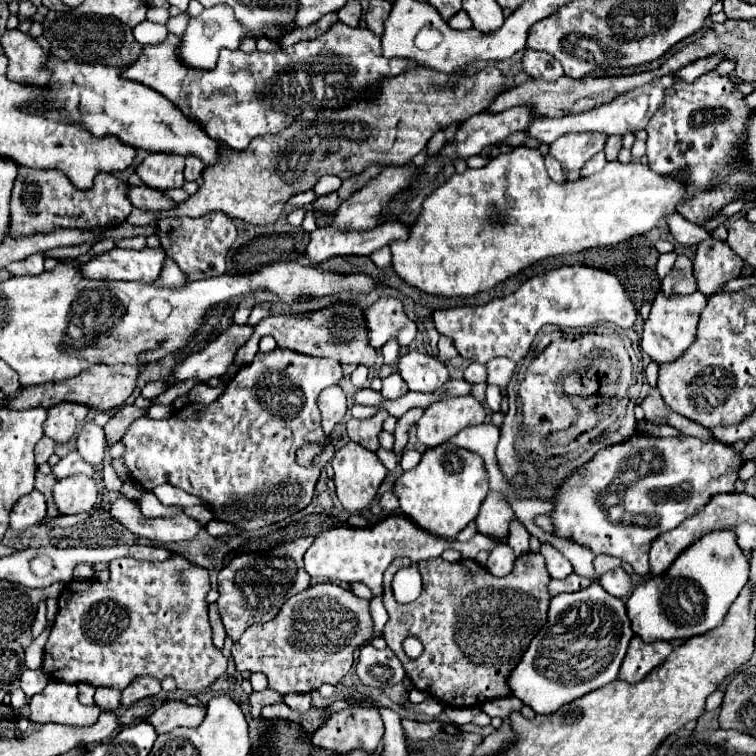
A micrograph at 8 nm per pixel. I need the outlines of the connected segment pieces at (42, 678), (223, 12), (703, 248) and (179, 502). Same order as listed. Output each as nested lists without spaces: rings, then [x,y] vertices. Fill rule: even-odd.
[[[38,668],[38,670],[26,670],[22,674],[22,678],[20,678],[20,688],[24,690],[26,698],[32,698],[36,692],[42,690],[42,686],[44,686],[44,682],[48,682],[48,678],[50,676],[42,668]]]
[[[220,4],[220,6],[214,6],[214,8],[208,8],[204,10],[200,16],[192,18],[186,32],[182,34],[182,44],[180,44],[180,58],[184,60],[184,64],[192,66],[192,68],[206,68],[206,70],[212,70],[216,66],[216,60],[218,60],[218,54],[222,48],[238,48],[240,44],[240,38],[246,36],[248,32],[244,30],[244,26],[240,26],[234,18],[234,12],[226,6],[226,4]]]
[[[712,236],[698,244],[694,262],[698,290],[706,296],[718,292],[722,284],[736,278],[744,266],[740,256],[736,256],[724,240],[716,240]]]
[[[162,484],[162,486],[156,486],[152,490],[156,494],[156,498],[166,504],[166,506],[206,506],[206,502],[198,496],[192,496],[192,494],[186,494],[186,492],[180,492],[180,488],[172,488],[170,484]]]

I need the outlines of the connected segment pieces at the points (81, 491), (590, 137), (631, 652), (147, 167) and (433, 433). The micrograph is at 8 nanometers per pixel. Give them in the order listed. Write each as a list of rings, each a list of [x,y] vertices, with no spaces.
[[[70,476],[54,484],[54,502],[60,514],[78,514],[88,512],[96,504],[98,488],[94,478],[88,476]]]
[[[570,132],[550,144],[554,156],[566,170],[580,170],[596,152],[604,148],[606,136],[598,132]]]
[[[634,636],[630,640],[628,652],[620,666],[618,680],[628,682],[628,684],[636,684],[636,682],[644,680],[644,676],[648,676],[656,666],[660,666],[668,658],[670,652],[672,652],[670,642],[644,644],[640,640],[640,636]]]
[[[148,152],[142,164],[136,168],[142,182],[156,190],[166,188],[182,188],[184,184],[184,156],[164,154],[164,152]]]
[[[460,396],[436,402],[424,410],[416,424],[418,440],[434,448],[448,442],[466,426],[476,426],[486,420],[486,408],[474,396]]]

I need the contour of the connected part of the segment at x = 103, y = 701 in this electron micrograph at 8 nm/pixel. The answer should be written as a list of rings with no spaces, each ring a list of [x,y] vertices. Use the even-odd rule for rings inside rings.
[[[106,686],[98,688],[94,694],[94,700],[102,710],[112,712],[120,706],[120,690],[118,688],[106,688]]]

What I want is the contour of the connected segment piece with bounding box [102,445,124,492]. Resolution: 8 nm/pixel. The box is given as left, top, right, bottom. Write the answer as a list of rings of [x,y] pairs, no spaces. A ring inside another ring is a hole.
[[[106,445],[106,450],[105,450],[105,461],[104,461],[104,468],[103,468],[103,474],[102,474],[102,479],[104,481],[105,487],[109,491],[115,491],[115,492],[120,492],[124,482],[116,476],[111,463],[112,463],[112,457],[109,454],[110,451],[110,446]]]

